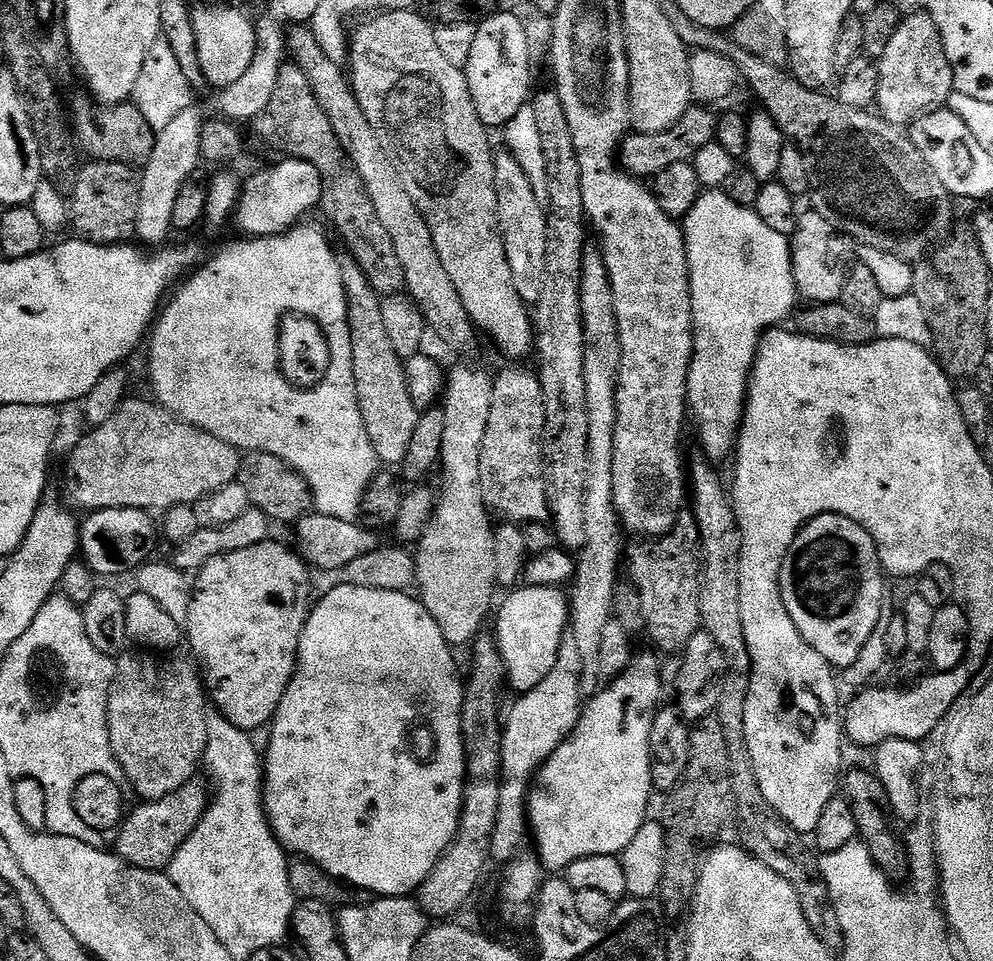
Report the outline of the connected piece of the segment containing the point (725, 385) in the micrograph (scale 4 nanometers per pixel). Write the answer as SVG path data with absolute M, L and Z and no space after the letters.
M723 190L701 191L698 202L694 202L694 210L683 217L684 245L688 248L688 280L692 284L692 365L688 371L688 406L690 416L696 419L696 428L700 431L700 444L704 447L703 455L713 462L721 462L733 455L738 444L740 423L744 421L744 406L748 394L748 377L752 375L752 367L756 361L756 351L760 349L760 337L770 328L783 325L784 319L793 315L797 307L798 293L794 274L792 273L792 246L789 237L778 234L778 230L770 230L766 222L756 213L755 208L738 206L738 202L730 202Z

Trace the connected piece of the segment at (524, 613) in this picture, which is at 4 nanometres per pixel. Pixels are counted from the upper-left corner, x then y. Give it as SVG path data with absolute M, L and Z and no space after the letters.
M520 586L509 591L504 605L495 613L495 647L500 649L507 683L516 694L534 690L558 662L560 648L566 642L570 628L570 600L561 589L539 586Z

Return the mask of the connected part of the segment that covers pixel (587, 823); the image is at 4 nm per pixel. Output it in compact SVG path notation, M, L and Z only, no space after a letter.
M652 652L633 655L623 676L617 676L583 705L576 729L560 743L552 757L545 760L535 777L526 815L531 839L532 836L536 839L535 855L540 857L540 863L549 873L563 873L570 862L578 862L578 858L623 853L624 848L630 846L634 834L638 834L645 820L649 819L648 799L654 796L650 774L650 726L661 703L662 691L661 657Z

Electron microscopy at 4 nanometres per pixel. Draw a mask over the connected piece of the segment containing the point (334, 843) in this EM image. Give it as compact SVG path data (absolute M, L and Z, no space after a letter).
M340 582L340 585L338 585L338 586L337 586L337 588L332 588L332 589L330 589L330 590L329 590L329 592L328 592L328 593L326 593L326 594L325 594L325 596L324 596L324 597L322 597L322 598L321 598L321 600L320 600L320 604L316 604L316 603L313 603L313 604L312 604L312 605L311 605L311 608L310 608L310 611L309 611L309 614L308 614L308 620L307 620L307 622L306 622L306 623L304 623L304 629L303 629L303 630L302 630L302 634L301 634L301 635L300 635L300 650L299 650L299 653L298 653L298 655L297 655L297 658L296 658L296 672L295 672L295 673L294 673L294 674L293 674L293 675L292 675L292 681L291 681L291 682L290 682L290 686L286 686L286 694L282 694L282 702L281 702L281 703L280 703L280 705L279 705L279 706L278 706L278 710L277 710L277 711L276 711L276 714L275 714L275 716L273 716L273 717L272 717L272 723L271 723L271 725L270 725L270 731L272 731L272 737L270 737L270 738L269 738L269 740L268 740L268 756L267 756L267 752L266 752L266 759L265 759L265 760L264 760L264 761L263 761L263 764L262 764L262 767L263 767L263 770L264 770L264 811L265 811L265 812L267 812L267 813L268 813L268 822L269 822L269 824L271 824L271 826L272 826L272 833L274 833L274 835L275 835L275 836L276 836L276 839L277 839L277 840L279 840L279 841L280 841L280 843L281 843L281 844L283 844L283 845L284 845L284 847L285 847L285 849L287 849L287 851L288 851L288 852L289 852L289 853L292 853L292 854L295 854L295 855L296 855L296 856L297 856L297 857L300 857L300 858L303 858L303 859L305 859L305 860L313 860L313 862L315 862L315 864L317 864L317 866L319 866L319 867L320 867L320 869L321 869L321 870L322 870L322 871L324 871L324 872L327 872L327 873L328 873L328 875L329 875L329 876L331 876L331 877L333 877L333 878L335 878L335 879L337 879L337 880L339 880L339 881L341 881L341 882L343 882L343 883L345 883L345 884L347 884L347 885L349 885L349 886L351 886L351 887L354 887L354 888L365 888L365 889L366 889L366 890L370 890L370 891L371 891L371 892L373 892L373 894L375 894L375 895L376 895L376 896L377 896L377 897L380 897L380 898L387 898L387 897L389 897L389 896L399 896L399 897L401 897L401 898L404 898L404 897L407 897L407 896L408 896L408 895L409 895L409 894L412 894L412 893L415 893L415 892L416 892L416 891L417 891L417 890L419 890L419 889L420 889L420 888L421 888L421 887L422 887L422 885L423 885L423 884L424 884L424 883L425 883L425 882L426 882L426 878L427 878L427 877L428 877L428 875L430 875L430 873L431 873L431 872L432 872L432 871L433 871L433 870L434 870L434 866L435 866L435 865L436 865L436 863L437 863L437 862L439 862L439 860L440 860L440 859L442 859L442 857L444 857L444 851L446 851L446 850L447 850L447 848L448 848L448 847L450 847L450 846L451 846L451 844L452 844L452 839L454 839L454 837L455 837L455 836L456 836L456 831L457 831L457 830L458 830L458 826L459 826L459 825L460 825L460 811L461 811L461 810L462 810L462 809L464 809L464 790L465 790L465 787L466 787L466 761L465 761L465 759L464 759L464 739L463 739L463 738L462 738L462 706L463 706L463 705L464 705L464 686L465 686L465 681L464 681L464 680L463 680L463 679L462 679L462 672L461 672L461 676L460 676L460 668L459 668L459 666L458 666L458 665L456 665L456 656L455 656L455 654L454 654L454 653L452 653L452 652L455 652L455 651L454 651L454 648L453 648L453 645L451 645L451 644L448 644L448 643L447 643L447 642L446 642L446 638L445 638L445 637L444 637L444 635L443 635L443 634L442 634L442 630L438 630L438 622L434 622L434 618L430 618L430 610L426 610L426 606L425 606L425 605L424 605L424 604L422 604L422 603L420 603L420 601L419 601L419 599L417 599L417 597L416 597L416 596L415 596L415 595L412 595L412 594L409 594L409 593L408 593L408 592L391 592L391 591L390 591L390 590L370 590L370 589L369 589L369 588L363 588L363 587L362 587L362 586L354 586L354 585L353 585L353 584L350 584L350 583L347 583L347 582Z

